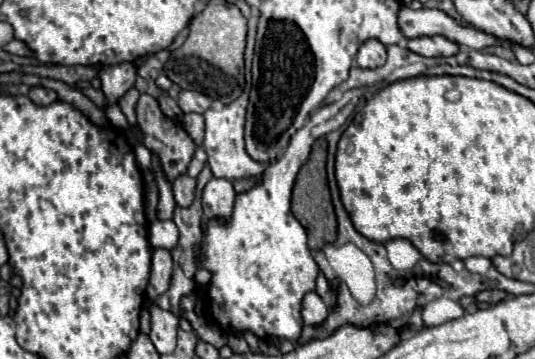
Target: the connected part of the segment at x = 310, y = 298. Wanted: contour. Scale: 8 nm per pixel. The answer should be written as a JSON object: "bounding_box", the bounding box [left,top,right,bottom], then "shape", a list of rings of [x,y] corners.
{"bounding_box":[302,292,328,324],"shape":[[[308,292],[302,298],[302,318],[306,324],[322,324],[328,316],[328,306],[316,292]]]}

